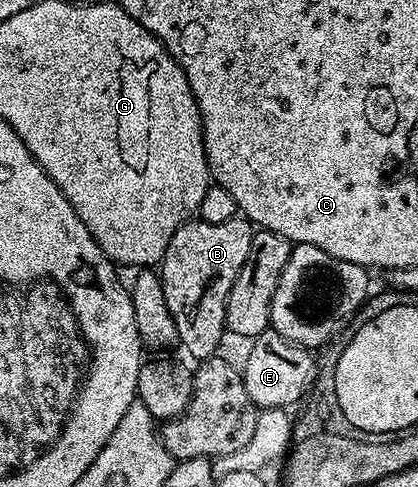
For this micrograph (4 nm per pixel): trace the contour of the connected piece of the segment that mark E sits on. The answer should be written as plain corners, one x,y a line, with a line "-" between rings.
271,329
251,340
248,360
242,366
244,388
250,401
260,409
288,409
304,395
312,379
313,352
306,347
292,343
286,337

